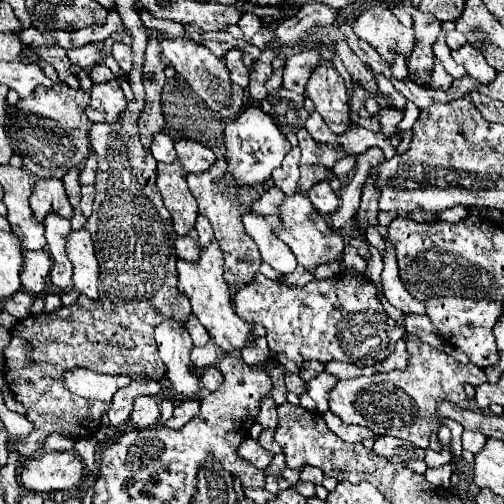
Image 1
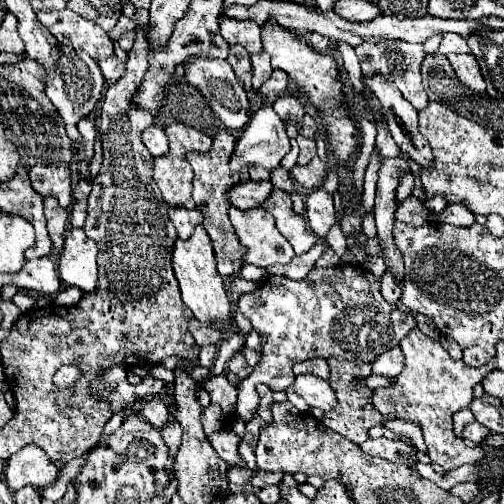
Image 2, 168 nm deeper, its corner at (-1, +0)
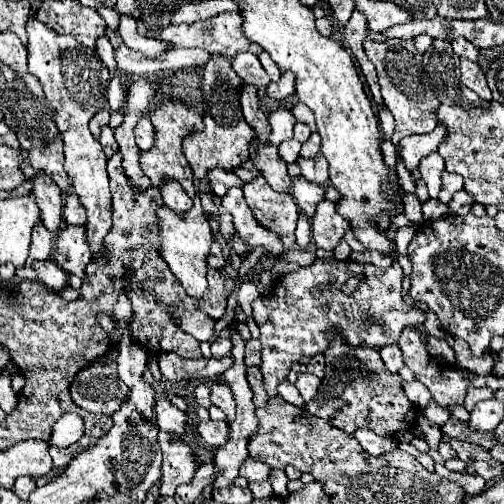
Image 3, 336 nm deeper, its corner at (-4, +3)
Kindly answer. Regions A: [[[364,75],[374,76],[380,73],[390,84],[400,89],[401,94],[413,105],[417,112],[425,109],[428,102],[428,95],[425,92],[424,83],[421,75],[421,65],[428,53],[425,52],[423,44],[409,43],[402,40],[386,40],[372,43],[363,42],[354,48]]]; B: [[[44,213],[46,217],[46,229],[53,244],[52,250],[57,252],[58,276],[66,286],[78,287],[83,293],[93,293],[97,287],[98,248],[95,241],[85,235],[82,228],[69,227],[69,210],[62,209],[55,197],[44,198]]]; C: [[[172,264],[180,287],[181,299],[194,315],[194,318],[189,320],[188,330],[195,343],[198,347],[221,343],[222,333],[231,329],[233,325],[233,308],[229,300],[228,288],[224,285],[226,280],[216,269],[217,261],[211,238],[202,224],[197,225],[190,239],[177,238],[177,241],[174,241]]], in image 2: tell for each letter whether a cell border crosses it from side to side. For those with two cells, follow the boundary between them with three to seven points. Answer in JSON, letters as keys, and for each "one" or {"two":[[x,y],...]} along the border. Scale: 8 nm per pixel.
{"A":"one","B":{"two":[[68,226],[63,234],[63,245],[60,254]]},"C":{"two":[[194,318],[213,328],[218,328],[222,332]]}}

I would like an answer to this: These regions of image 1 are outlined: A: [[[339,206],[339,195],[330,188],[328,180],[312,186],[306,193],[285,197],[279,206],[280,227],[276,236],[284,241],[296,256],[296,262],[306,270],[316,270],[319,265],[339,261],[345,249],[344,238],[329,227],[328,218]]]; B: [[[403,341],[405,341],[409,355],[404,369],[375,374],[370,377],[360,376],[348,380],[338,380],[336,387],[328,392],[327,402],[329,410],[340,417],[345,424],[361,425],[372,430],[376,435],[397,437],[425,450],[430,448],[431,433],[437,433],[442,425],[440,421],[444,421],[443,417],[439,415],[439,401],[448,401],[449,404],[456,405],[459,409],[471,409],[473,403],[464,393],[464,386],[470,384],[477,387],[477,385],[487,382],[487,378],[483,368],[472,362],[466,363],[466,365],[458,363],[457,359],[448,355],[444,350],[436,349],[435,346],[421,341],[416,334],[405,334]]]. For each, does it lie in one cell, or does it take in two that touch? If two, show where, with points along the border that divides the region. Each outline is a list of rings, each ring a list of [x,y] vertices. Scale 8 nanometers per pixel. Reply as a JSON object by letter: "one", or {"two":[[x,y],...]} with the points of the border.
{"A":{"two":[[306,193],[305,195],[310,204],[327,219]]},"B":"one"}

